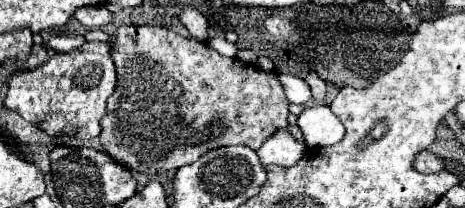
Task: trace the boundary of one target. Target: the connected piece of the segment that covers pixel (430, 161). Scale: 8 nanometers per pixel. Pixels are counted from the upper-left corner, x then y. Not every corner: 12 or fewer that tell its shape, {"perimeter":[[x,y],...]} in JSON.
{"perimeter":[[428,152],[416,156],[418,172],[444,170],[442,158]]}

